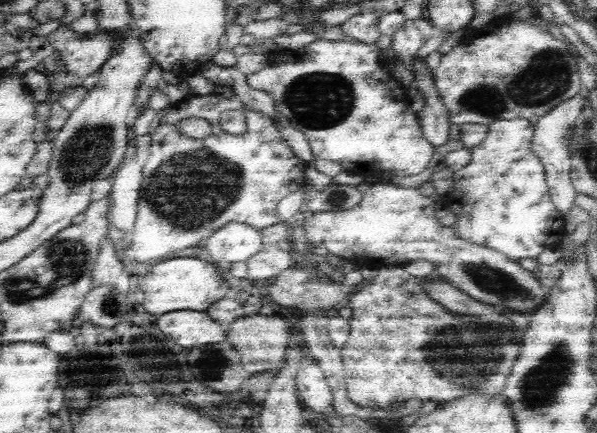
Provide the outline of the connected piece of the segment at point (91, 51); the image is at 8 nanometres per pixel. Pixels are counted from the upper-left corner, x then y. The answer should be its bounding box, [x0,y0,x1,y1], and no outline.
[41,26,123,108]

